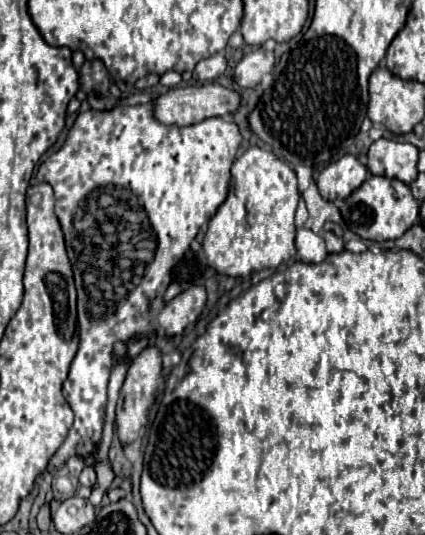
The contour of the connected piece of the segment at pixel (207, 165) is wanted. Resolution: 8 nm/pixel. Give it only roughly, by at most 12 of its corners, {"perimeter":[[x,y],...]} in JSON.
{"perimeter":[[151,104],[79,112],[39,166],[73,264],[75,424],[101,444],[113,344],[177,336],[173,266],[241,134]]}

